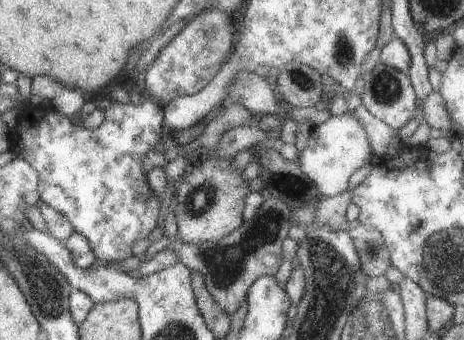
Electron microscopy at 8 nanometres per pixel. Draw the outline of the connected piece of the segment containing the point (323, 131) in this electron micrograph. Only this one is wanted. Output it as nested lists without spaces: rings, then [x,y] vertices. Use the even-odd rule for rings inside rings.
[[[348,109],[340,116],[330,115],[328,120],[311,127],[305,146],[298,152],[296,164],[309,182],[314,184],[319,195],[333,196],[346,190],[354,170],[370,164],[372,156],[362,126],[358,126],[358,122],[352,118],[352,109]]]

